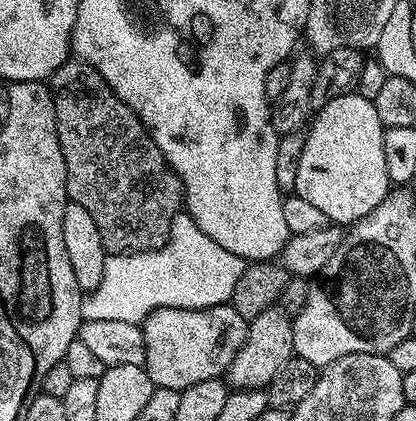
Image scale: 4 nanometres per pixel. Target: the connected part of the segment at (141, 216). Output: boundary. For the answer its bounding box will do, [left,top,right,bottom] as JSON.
[50,56,184,255]

